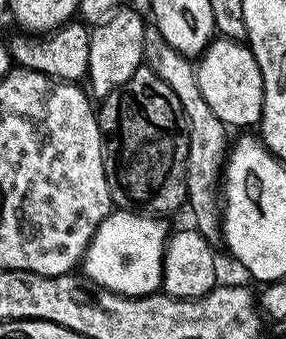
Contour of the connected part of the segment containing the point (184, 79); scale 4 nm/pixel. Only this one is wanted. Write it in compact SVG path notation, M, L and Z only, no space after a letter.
M148 26L143 46L143 62L173 93L177 93L177 101L181 101L183 117L187 120L187 140L189 153L185 161L185 185L187 186L186 206L191 207L191 215L195 218L194 230L205 237L212 245L223 243L223 212L221 210L221 184L223 182L223 168L227 165L229 150L229 128L223 124L221 117L209 109L205 97L201 97L201 85L197 85L195 76L196 64L188 56L173 49L165 37L161 37L155 26Z

